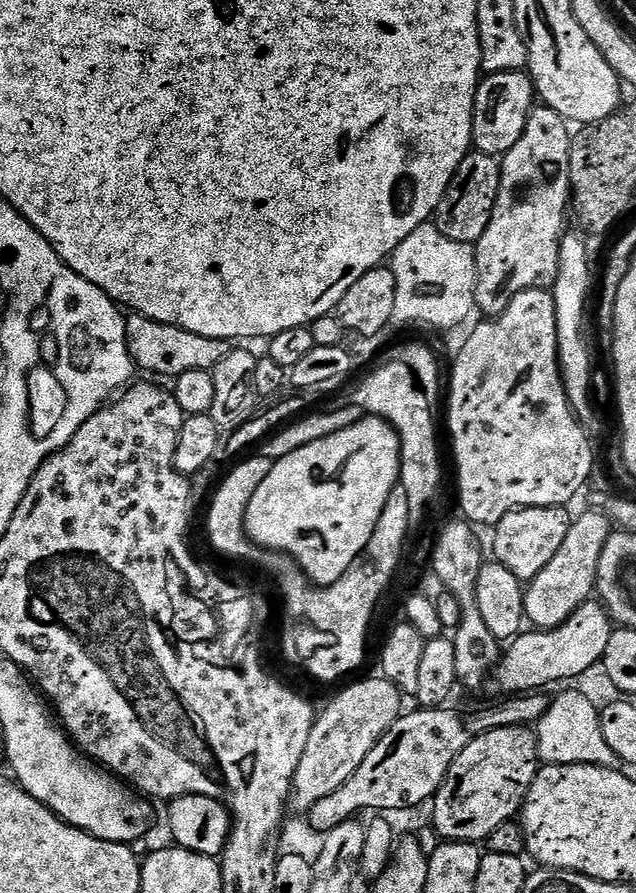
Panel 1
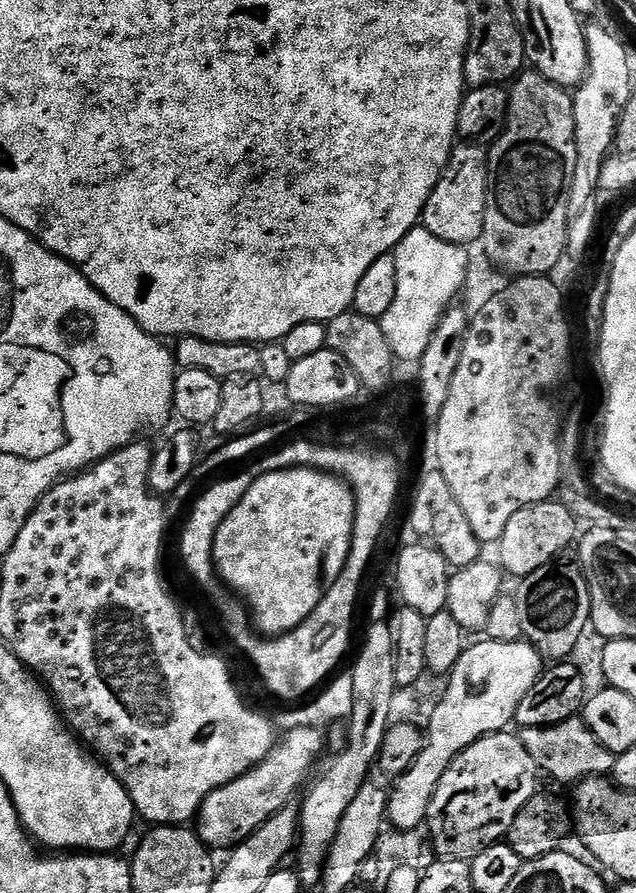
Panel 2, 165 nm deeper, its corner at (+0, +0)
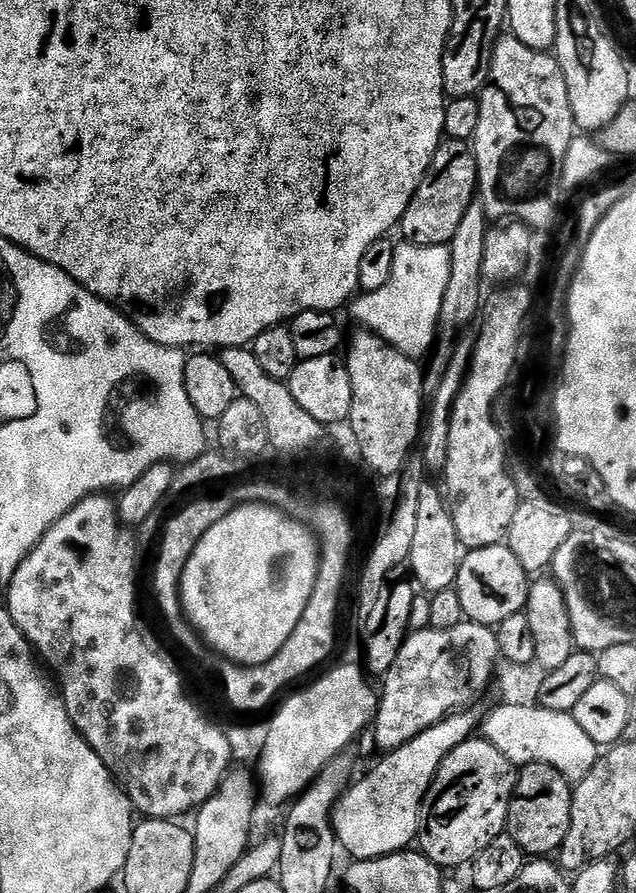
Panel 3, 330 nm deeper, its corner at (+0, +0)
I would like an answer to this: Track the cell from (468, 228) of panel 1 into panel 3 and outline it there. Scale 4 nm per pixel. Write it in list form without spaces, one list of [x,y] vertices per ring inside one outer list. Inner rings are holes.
[[[445,139],[440,149],[430,162],[430,170],[426,170],[426,178],[418,186],[410,206],[406,206],[406,214],[400,220],[398,232],[409,244],[418,246],[451,245],[458,225],[462,222],[466,210],[478,196],[478,166],[476,154],[467,140]]]

